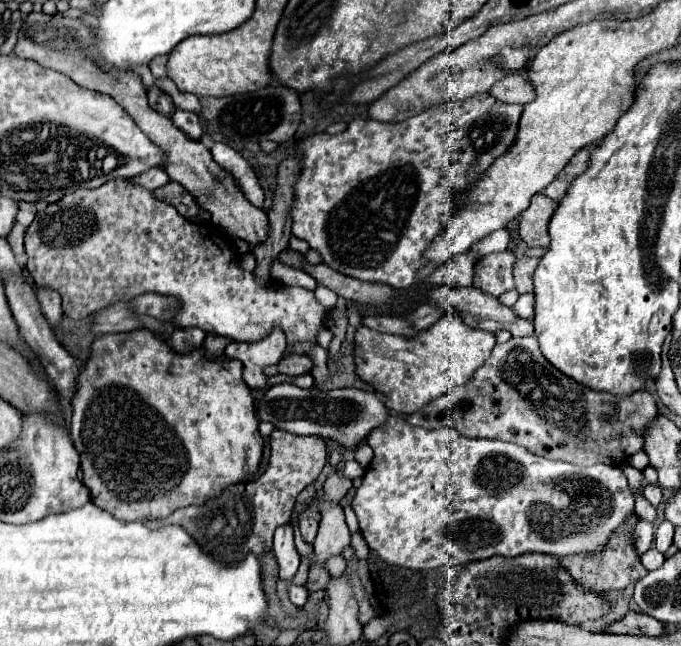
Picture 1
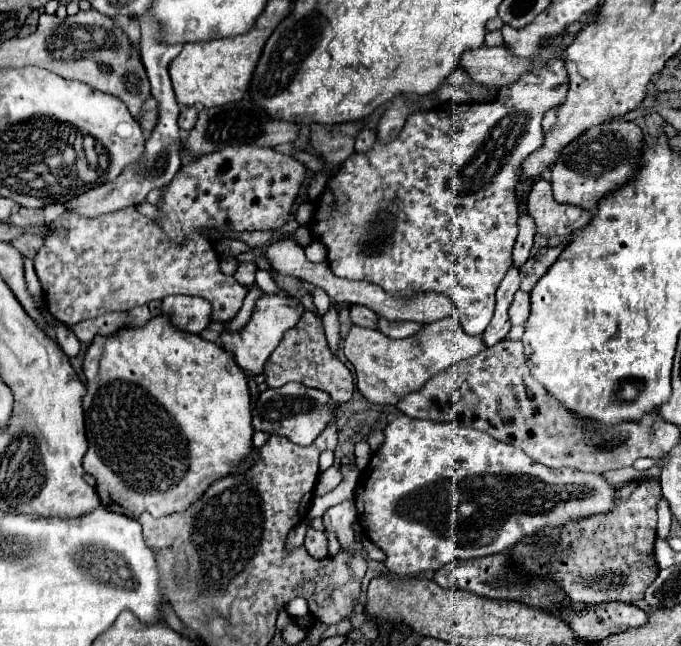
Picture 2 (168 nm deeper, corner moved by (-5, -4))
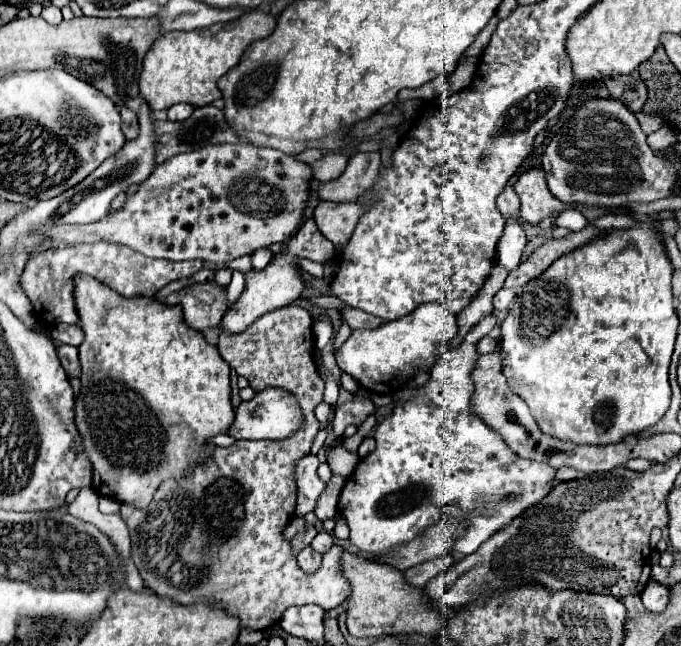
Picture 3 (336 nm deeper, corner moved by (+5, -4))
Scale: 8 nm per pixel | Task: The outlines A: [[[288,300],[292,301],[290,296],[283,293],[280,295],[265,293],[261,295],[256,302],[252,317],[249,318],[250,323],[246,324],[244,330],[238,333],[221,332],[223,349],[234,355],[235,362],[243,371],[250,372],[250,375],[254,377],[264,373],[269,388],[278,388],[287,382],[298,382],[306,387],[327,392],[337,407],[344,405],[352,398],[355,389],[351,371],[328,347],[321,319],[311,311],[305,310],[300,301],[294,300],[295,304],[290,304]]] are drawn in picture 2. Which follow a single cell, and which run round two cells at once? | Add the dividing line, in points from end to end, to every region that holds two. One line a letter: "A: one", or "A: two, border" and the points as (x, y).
A: two, border (305, 310), (297, 324), (285, 332), (282, 339), (267, 358), (263, 366), (263, 372)

